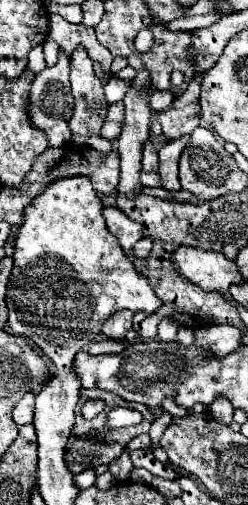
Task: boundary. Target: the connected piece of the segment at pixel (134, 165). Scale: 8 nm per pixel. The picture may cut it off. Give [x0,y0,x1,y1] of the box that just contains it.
[118,89,152,199]

